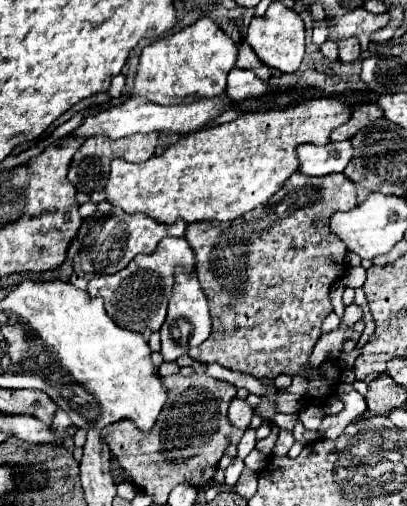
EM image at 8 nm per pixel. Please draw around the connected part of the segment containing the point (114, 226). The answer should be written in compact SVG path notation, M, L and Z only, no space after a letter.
M111 210L109 214L103 216L89 216L83 220L77 232L81 268L95 276L115 274L123 270L137 254L151 254L165 236L183 236L185 228L187 224L181 218L173 224L161 224L149 216L143 214L129 216L127 212L121 210Z

